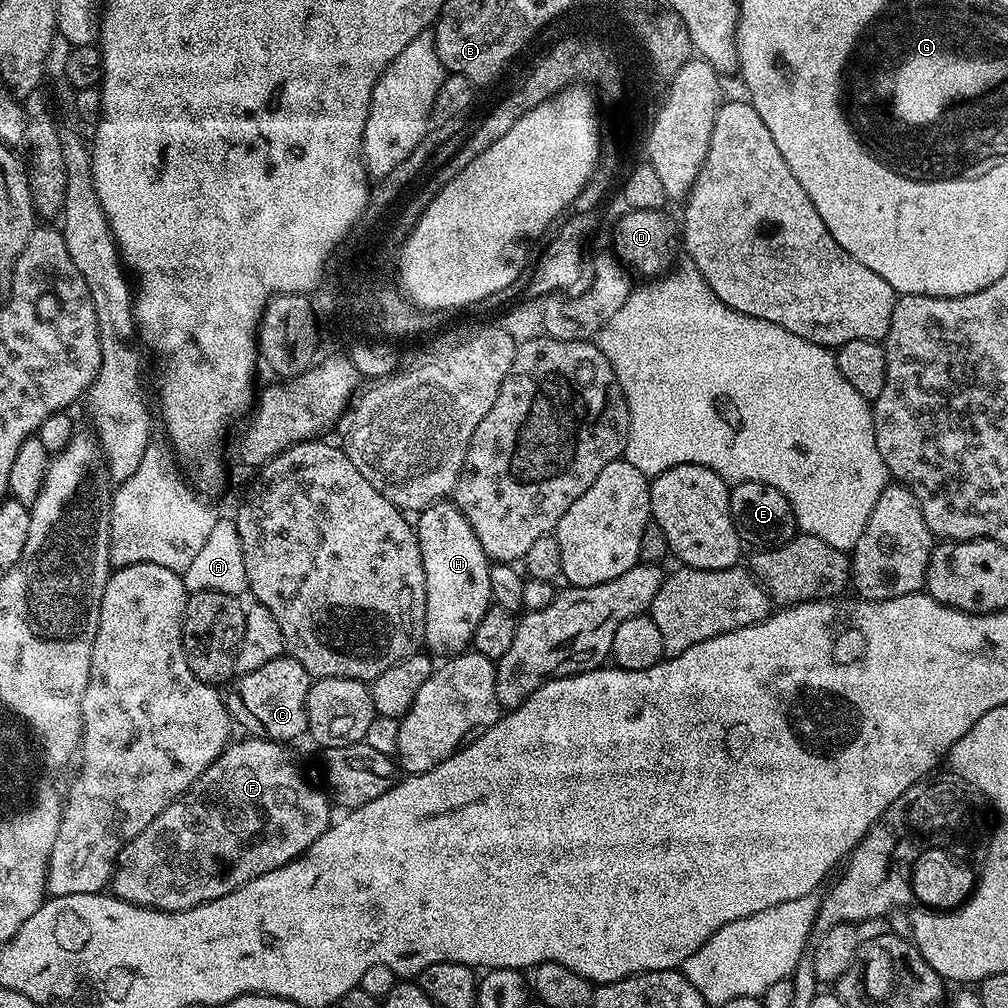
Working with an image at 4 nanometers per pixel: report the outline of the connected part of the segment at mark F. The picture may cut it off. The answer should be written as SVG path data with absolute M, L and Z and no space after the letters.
M243 739L237 744L236 741L229 743L184 795L170 802L170 806L166 806L166 810L162 810L162 814L142 830L142 834L125 844L112 874L111 895L143 908L181 912L214 898L222 898L222 894L230 894L246 882L289 864L333 823L333 805L329 797L304 777L287 743Z

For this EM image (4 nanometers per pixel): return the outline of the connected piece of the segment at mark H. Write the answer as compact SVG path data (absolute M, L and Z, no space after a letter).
M441 502L425 508L415 517L414 527L426 578L424 644L432 647L433 653L459 654L471 645L482 614L493 603L494 572L488 569L489 558L455 503Z

